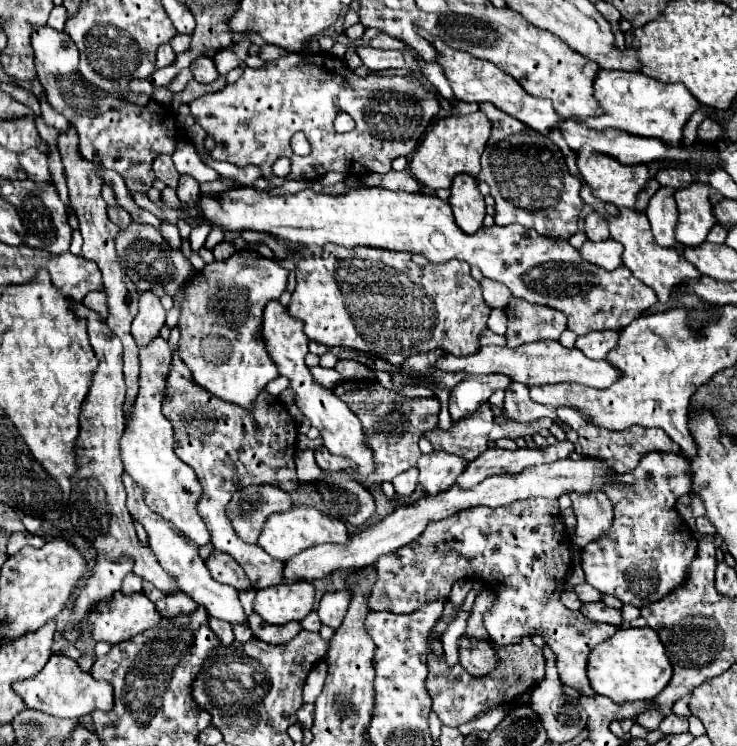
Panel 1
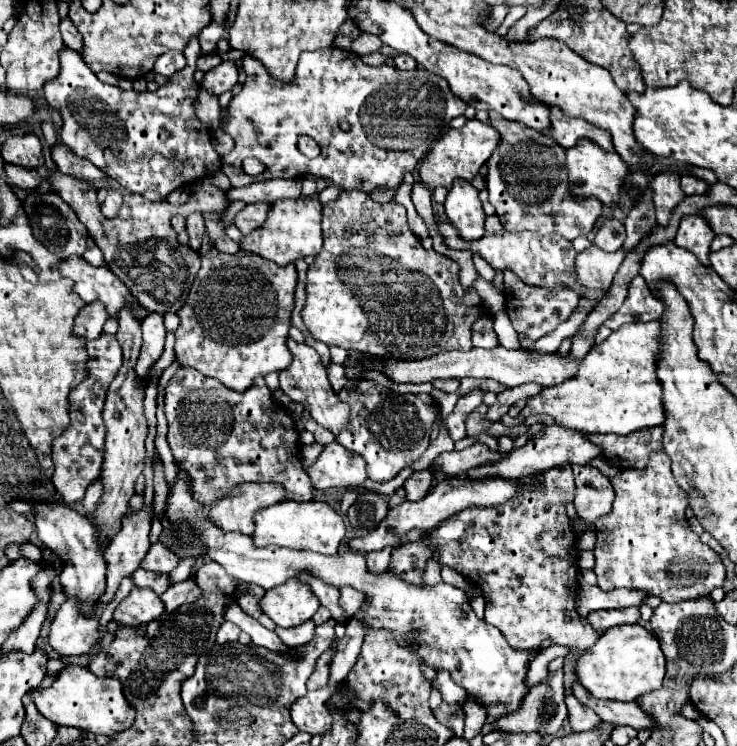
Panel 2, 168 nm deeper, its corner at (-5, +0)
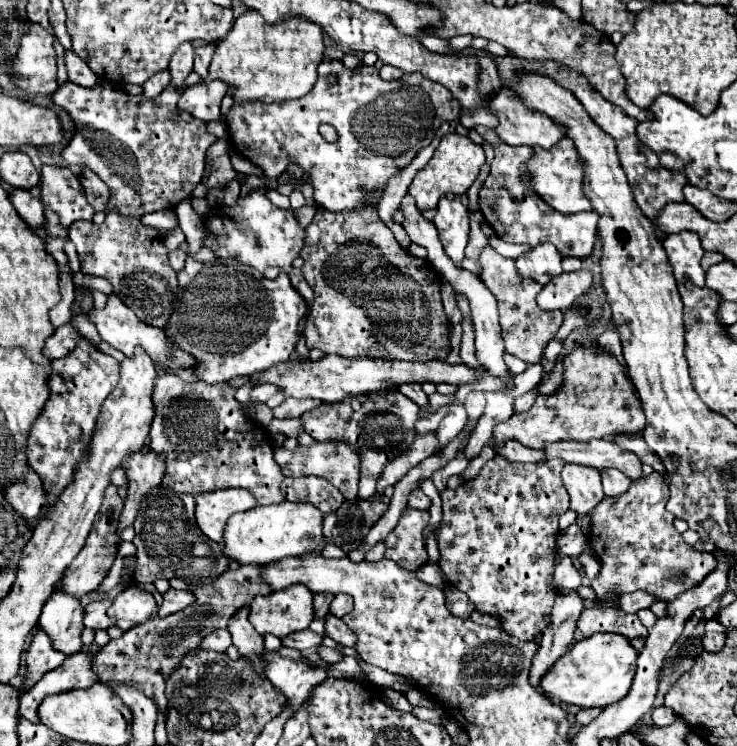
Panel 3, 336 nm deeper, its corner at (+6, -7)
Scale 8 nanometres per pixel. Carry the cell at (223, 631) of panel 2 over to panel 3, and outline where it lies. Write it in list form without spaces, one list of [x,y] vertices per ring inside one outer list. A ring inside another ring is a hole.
[[[216,629],[216,631],[208,633],[204,637],[204,641],[200,643],[202,649],[210,649],[210,651],[218,651],[218,653],[224,653],[230,645],[232,645],[232,637],[230,637],[228,629]]]

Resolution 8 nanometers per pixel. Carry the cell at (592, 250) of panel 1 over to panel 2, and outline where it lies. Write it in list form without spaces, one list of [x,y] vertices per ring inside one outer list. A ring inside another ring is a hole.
[[[597,246],[583,250],[575,260],[577,282],[587,288],[609,288],[625,254],[623,248],[617,252],[605,252]]]

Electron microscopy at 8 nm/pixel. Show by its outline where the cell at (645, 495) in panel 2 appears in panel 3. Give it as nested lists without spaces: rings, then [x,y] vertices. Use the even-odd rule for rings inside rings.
[[[654,471],[634,481],[628,493],[604,497],[596,509],[590,511],[592,527],[588,543],[602,563],[598,579],[592,581],[598,599],[606,599],[606,593],[616,587],[620,593],[642,589],[662,601],[672,601],[684,589],[698,585],[716,567],[716,557],[712,553],[694,551],[674,529],[674,517],[666,511],[668,497],[668,485],[662,475]]]

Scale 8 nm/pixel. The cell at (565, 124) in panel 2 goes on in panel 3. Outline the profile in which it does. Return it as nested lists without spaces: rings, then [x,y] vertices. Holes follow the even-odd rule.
[[[500,89],[500,93],[488,101],[488,109],[498,117],[498,125],[494,127],[496,135],[508,145],[538,145],[550,149],[566,135],[550,117],[530,111],[520,103],[520,97],[508,89]]]

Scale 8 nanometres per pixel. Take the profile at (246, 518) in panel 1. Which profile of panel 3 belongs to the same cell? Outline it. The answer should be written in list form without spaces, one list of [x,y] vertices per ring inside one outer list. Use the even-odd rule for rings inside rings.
[[[222,489],[200,493],[196,499],[196,523],[204,535],[212,541],[222,541],[222,533],[230,515],[248,511],[256,505],[256,499],[246,489]]]

